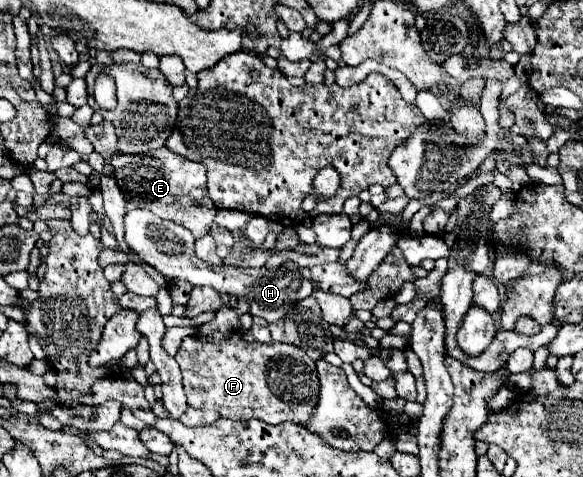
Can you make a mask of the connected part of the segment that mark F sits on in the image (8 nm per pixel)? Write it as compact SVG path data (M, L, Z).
M219 331L203 335L200 332L190 337L184 337L176 361L182 371L184 379L184 391L188 397L188 405L194 409L214 409L226 419L262 419L264 423L278 425L278 423L300 423L304 425L310 415L314 413L314 405L318 399L318 377L316 377L316 365L314 361L296 345L278 343L278 345L266 345L266 343L246 343L242 334L225 336Z

